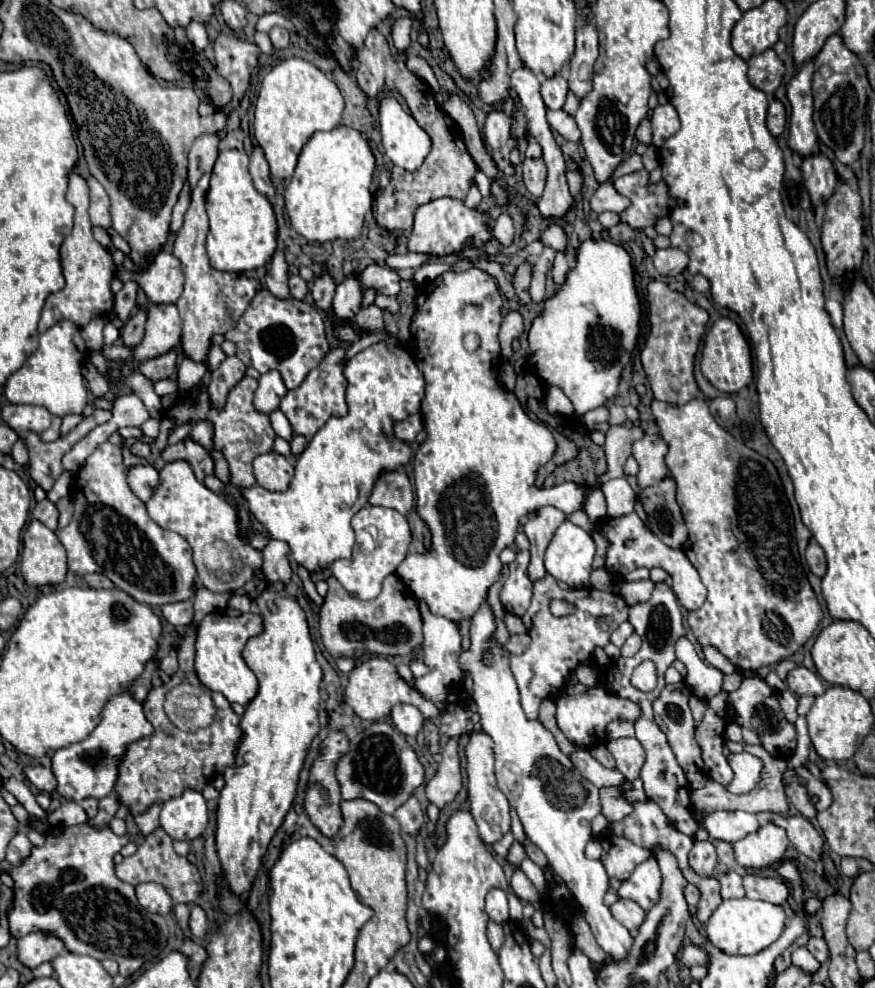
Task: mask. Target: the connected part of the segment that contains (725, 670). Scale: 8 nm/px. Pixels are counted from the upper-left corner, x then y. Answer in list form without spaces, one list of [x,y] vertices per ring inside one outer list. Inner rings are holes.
[[[705,647],[703,651],[705,651],[705,661],[707,661],[711,667],[719,669],[723,675],[733,675],[733,673],[735,673],[735,667],[733,667],[733,665],[729,663],[729,659],[725,659],[717,649]]]

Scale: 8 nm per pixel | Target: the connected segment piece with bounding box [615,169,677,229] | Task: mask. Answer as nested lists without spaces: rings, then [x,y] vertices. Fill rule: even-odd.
[[[641,169],[615,181],[615,189],[631,199],[631,205],[619,217],[633,229],[645,229],[647,225],[655,225],[655,219],[659,215],[667,215],[669,207],[677,203],[669,197],[667,185],[663,181],[657,185],[647,185],[647,179],[649,173]]]

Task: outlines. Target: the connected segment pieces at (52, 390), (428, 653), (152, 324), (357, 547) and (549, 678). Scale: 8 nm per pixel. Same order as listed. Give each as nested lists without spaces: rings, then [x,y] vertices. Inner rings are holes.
[[[59,321],[49,327],[39,337],[39,349],[25,361],[25,365],[15,371],[5,383],[5,395],[11,403],[41,405],[47,407],[51,415],[65,417],[69,413],[81,413],[87,405],[87,389],[81,375],[81,365],[87,355],[85,341],[79,327],[73,321]]]
[[[417,599],[419,613],[423,619],[423,661],[431,665],[435,671],[419,677],[415,681],[415,689],[419,689],[427,699],[431,699],[439,709],[445,707],[445,697],[447,697],[447,687],[463,677],[463,671],[457,665],[457,657],[461,653],[461,625],[457,621],[445,619],[441,615],[433,615],[423,599]]]
[[[149,305],[143,341],[137,347],[103,345],[101,353],[117,361],[147,361],[173,349],[181,341],[181,317],[175,305]]]
[[[363,507],[351,521],[351,527],[355,529],[357,541],[353,545],[353,557],[351,559],[339,559],[329,569],[333,577],[357,599],[375,599],[381,593],[381,583],[387,575],[395,573],[399,563],[405,559],[409,543],[411,543],[411,531],[407,519],[385,507]]]
[[[551,575],[535,583],[531,607],[521,617],[531,637],[531,645],[521,655],[511,657],[511,671],[521,691],[521,705],[531,719],[537,717],[539,703],[545,697],[555,699],[559,695],[573,669],[581,663],[587,663],[595,647],[605,647],[609,643],[609,637],[619,627],[619,623],[627,621],[627,607],[629,605],[621,595],[597,591],[593,587],[563,591]],[[553,599],[569,601],[571,605],[575,605],[575,611],[563,617],[555,617],[549,611],[549,603]]]

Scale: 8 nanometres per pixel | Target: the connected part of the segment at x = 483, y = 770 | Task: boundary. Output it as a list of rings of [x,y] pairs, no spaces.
[[[473,733],[471,741],[465,749],[465,757],[467,757],[467,779],[469,779],[469,787],[467,787],[469,789],[469,807],[471,807],[471,813],[473,813],[473,819],[477,823],[483,843],[491,845],[497,839],[501,839],[501,835],[511,831],[511,815],[509,815],[511,805],[495,781],[491,739],[485,733]]]

